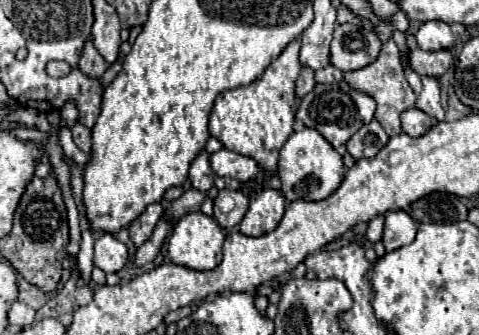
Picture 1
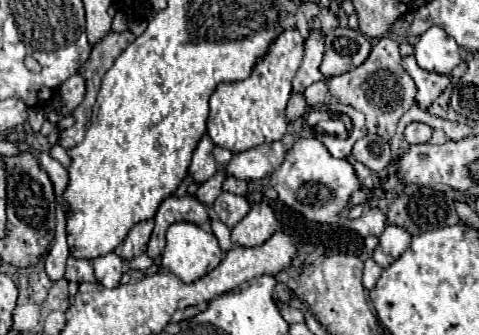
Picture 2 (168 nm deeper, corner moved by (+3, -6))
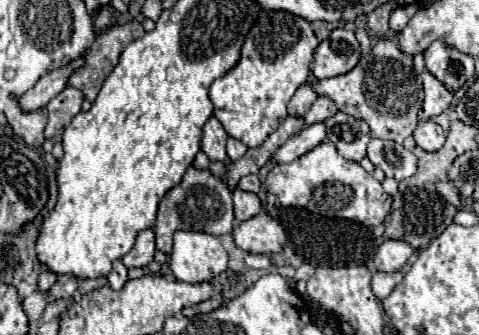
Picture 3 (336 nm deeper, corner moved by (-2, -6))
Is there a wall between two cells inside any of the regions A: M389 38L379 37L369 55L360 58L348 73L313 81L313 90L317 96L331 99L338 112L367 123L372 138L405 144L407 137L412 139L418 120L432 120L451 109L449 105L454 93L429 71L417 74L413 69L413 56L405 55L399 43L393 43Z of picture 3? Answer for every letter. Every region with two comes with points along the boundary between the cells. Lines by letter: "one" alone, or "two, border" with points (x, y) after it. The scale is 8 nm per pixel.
A: two, border (420, 75), (423, 100), (417, 112), (418, 119)

